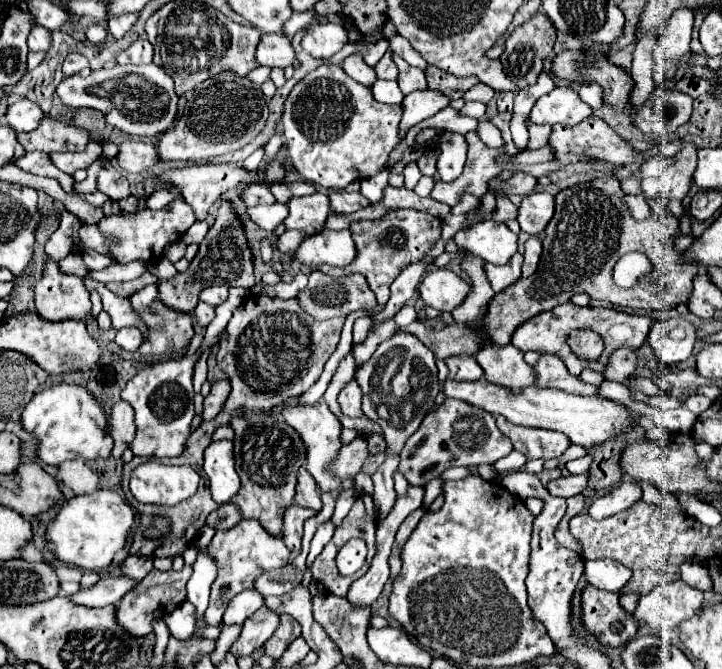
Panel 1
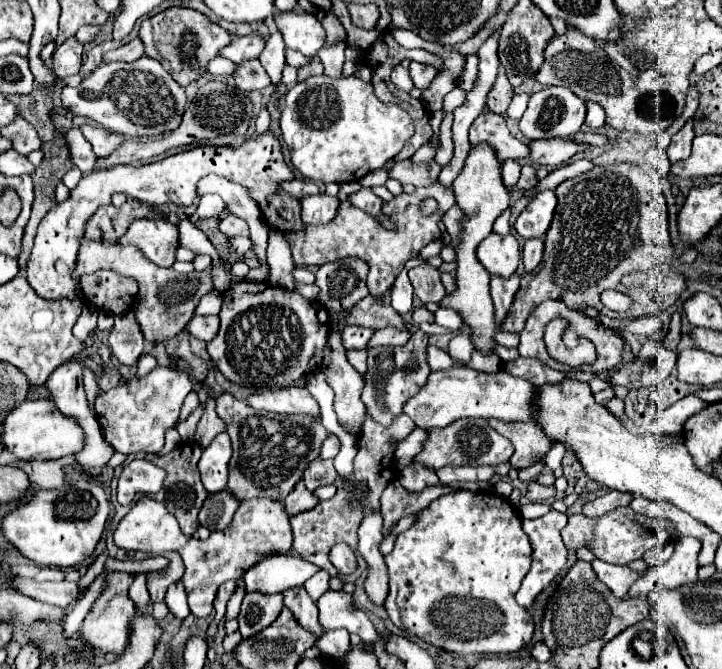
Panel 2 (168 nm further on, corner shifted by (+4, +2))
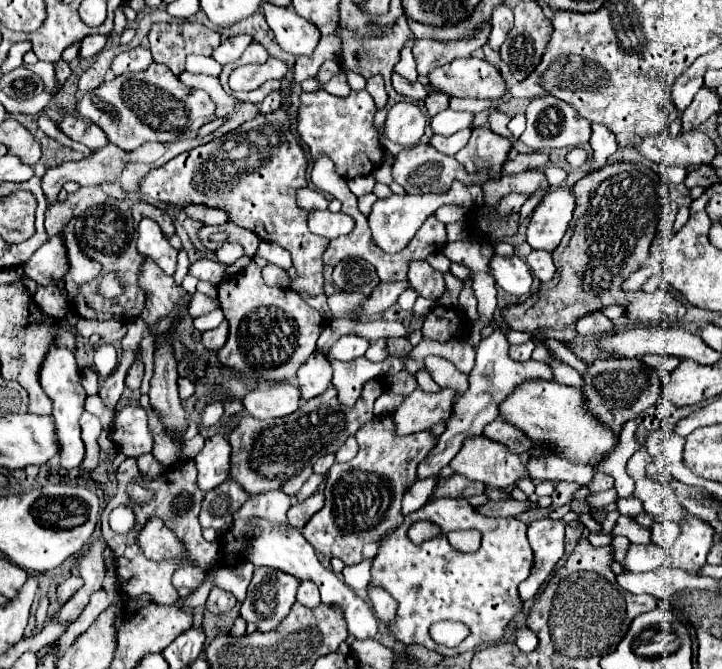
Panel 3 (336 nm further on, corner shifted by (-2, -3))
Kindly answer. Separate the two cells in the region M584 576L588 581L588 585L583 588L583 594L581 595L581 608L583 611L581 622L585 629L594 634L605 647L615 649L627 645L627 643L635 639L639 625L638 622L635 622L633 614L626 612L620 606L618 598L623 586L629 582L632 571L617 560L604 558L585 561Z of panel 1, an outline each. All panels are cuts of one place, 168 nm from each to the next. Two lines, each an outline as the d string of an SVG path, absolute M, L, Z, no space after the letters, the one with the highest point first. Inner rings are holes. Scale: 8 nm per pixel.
M604 558L585 561L584 576L588 585L607 592L619 593L629 582L632 571L617 560Z
M586 585L581 595L582 619L585 629L594 634L605 647L627 645L637 635L638 622L619 603L619 593Z

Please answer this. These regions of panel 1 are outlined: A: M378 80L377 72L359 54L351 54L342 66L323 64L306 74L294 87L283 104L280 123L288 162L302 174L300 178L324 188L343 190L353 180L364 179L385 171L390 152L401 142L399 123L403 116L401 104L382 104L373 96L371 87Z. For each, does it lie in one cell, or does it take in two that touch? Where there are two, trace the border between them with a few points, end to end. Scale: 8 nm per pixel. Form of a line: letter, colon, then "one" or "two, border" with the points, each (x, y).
A: two, border (342, 66), (353, 79), (370, 88)

